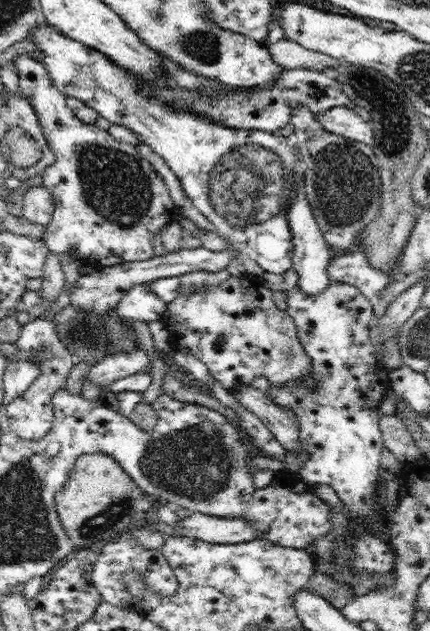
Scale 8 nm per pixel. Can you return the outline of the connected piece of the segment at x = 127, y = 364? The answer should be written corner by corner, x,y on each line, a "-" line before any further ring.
138,345
129,350
105,355
90,368
86,379
92,380
106,394
116,380
144,371
146,367
151,367
151,363
150,355

